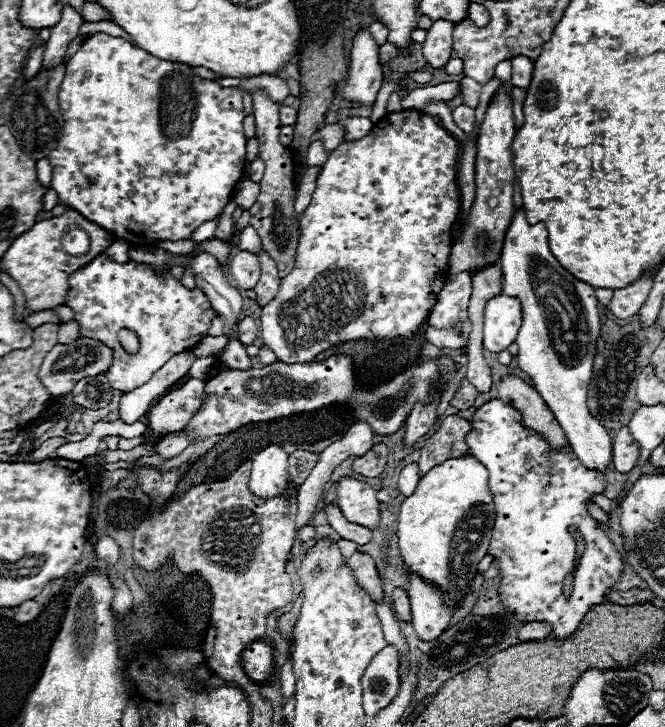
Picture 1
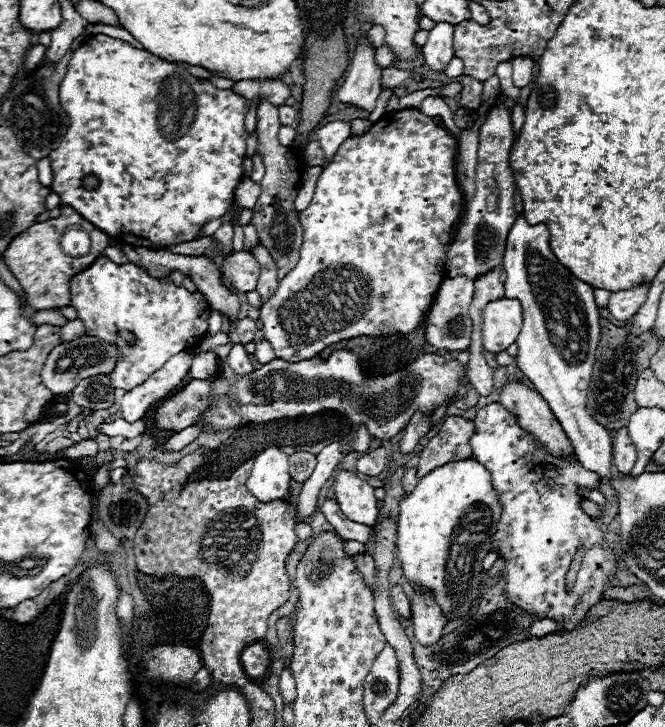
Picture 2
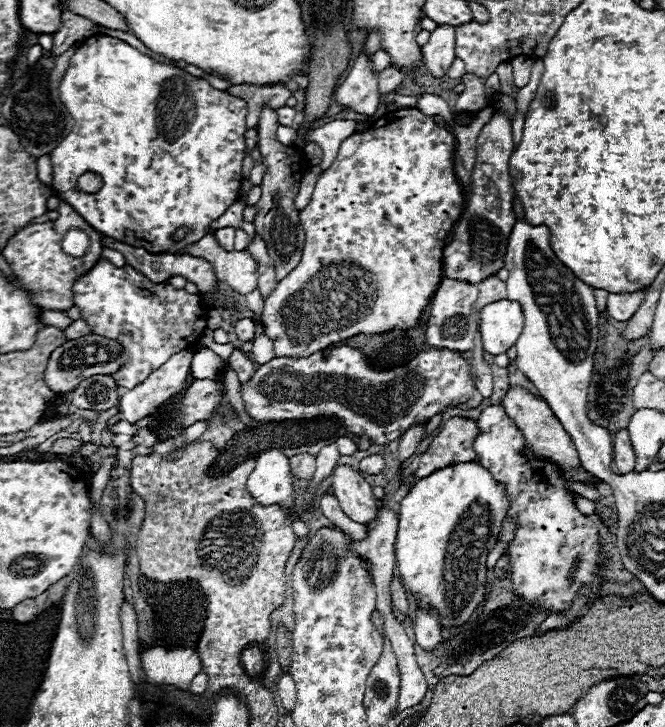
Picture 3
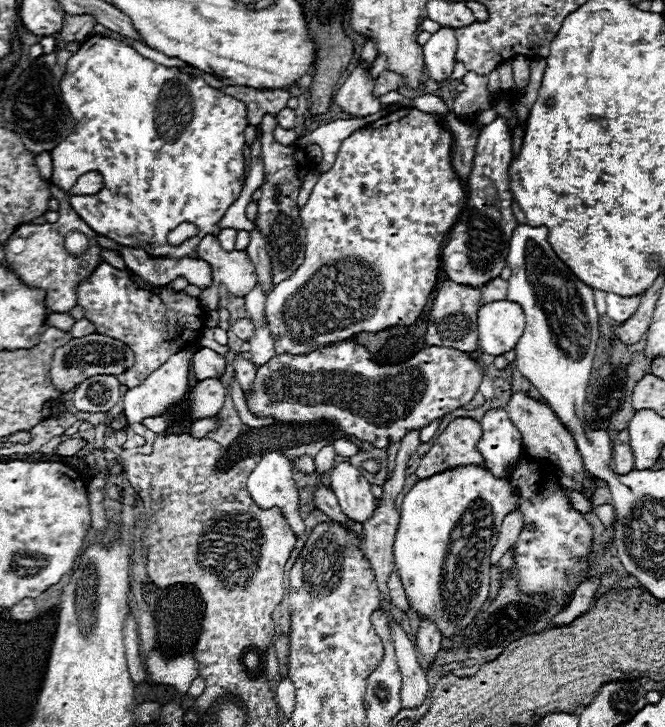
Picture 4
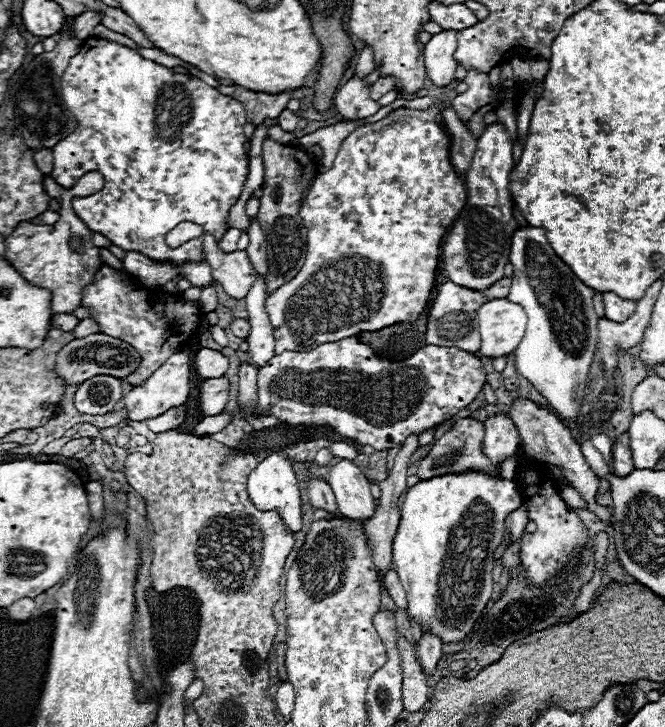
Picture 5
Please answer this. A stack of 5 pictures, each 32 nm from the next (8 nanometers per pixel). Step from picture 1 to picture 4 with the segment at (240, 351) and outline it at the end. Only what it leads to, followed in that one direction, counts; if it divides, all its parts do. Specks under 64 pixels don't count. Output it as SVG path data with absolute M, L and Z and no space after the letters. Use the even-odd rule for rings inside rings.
M236 356L234 360L234 368L236 368L236 378L238 378L238 384L244 392L244 398L250 394L252 386L254 386L254 378L256 378L256 366L250 362L250 360L242 360Z

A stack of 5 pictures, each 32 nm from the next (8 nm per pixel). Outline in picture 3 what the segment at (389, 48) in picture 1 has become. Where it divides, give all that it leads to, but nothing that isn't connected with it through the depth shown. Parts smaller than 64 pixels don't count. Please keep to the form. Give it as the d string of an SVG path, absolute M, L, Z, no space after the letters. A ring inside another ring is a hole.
M379 49L374 54L372 62L374 72L379 73L390 66L390 55L386 51Z

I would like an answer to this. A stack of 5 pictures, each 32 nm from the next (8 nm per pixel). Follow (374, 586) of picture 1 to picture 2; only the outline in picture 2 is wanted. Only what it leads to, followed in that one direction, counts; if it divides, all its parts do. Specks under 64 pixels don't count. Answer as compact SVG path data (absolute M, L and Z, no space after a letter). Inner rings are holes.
M358 554L358 556L354 556L354 560L356 560L360 572L364 574L366 584L368 584L370 588L374 588L374 586L376 586L376 584L374 584L376 580L374 580L374 562L372 562L372 558L370 558L370 556L362 556L362 554Z

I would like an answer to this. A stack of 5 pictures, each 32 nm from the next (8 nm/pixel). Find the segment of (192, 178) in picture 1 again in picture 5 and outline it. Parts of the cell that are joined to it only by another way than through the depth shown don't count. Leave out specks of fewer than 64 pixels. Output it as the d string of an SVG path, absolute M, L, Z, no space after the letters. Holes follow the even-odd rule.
M88 38L84 40L80 52L70 60L68 64L68 70L62 74L62 82L60 82L60 92L62 92L62 100L64 104L68 106L68 110L74 114L74 118L78 120L78 126L76 130L60 140L54 148L52 148L52 154L54 154L54 168L52 168L52 178L62 186L62 188L72 188L76 186L76 182L80 180L80 176L88 174L88 172L100 172L104 176L104 188L96 194L90 194L90 196L74 196L72 198L72 208L76 212L76 216L92 230L92 232L98 232L102 236L106 236L112 244L116 244L118 248L122 248L124 252L140 252L144 254L146 258L154 260L154 262L172 262L172 264L184 264L184 262L204 262L204 250L202 250L202 238L194 238L194 240L188 240L186 244L178 246L178 248L170 248L166 244L166 234L176 228L180 222L194 222L194 224L200 224L204 228L204 232L212 234L218 242L220 238L226 234L228 226L226 226L226 220L228 220L228 214L230 214L230 208L236 204L236 200L240 198L242 190L244 190L244 182L248 178L248 154L244 150L244 142L246 142L246 136L242 132L242 126L246 122L246 112L244 112L244 106L230 98L230 96L224 96L220 94L216 88L204 84L202 80L190 76L190 74L178 74L178 72L172 72L170 68L162 66L162 64L156 64L152 60L146 60L142 58L140 54L136 54L134 50L126 48L126 46L120 46L116 42L108 42L108 40L100 40L100 38Z

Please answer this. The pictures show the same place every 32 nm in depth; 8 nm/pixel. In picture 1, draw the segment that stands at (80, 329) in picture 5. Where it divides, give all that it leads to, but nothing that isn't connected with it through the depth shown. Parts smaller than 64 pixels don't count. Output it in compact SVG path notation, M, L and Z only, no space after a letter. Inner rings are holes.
M70 320L70 322L66 322L66 324L60 326L60 330L58 330L58 342L60 344L68 344L68 342L76 340L78 334L80 334L80 324L74 322L74 320Z

